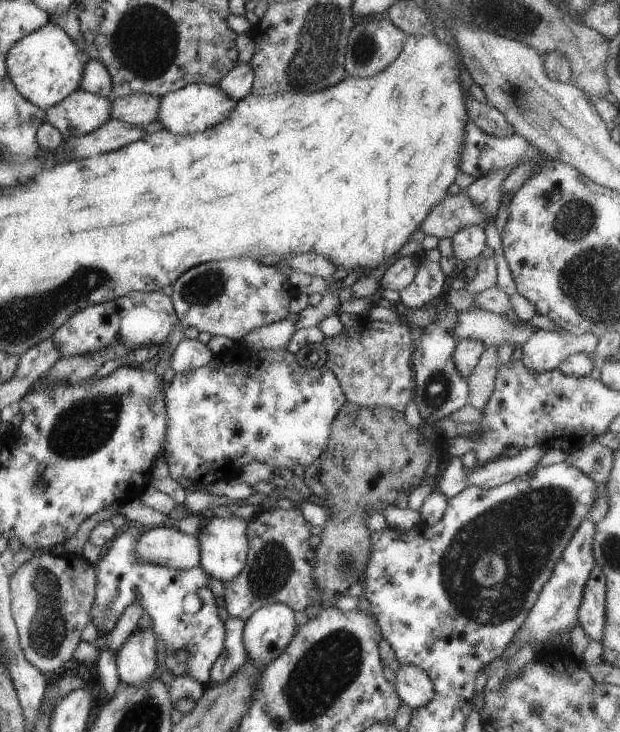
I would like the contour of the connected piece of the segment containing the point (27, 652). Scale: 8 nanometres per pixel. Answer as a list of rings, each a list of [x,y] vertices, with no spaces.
[[[34,555],[12,576],[11,616],[18,630],[19,644],[26,661],[45,674],[58,672],[73,658],[95,600],[94,565],[78,555]]]

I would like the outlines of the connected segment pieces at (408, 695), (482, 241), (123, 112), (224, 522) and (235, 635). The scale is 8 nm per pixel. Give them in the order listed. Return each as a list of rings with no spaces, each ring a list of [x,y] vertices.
[[[401,666],[396,674],[398,695],[403,705],[408,705],[413,710],[426,707],[435,697],[432,680],[425,671],[416,666]]]
[[[471,225],[453,236],[451,251],[459,265],[467,265],[478,259],[486,246],[485,228],[479,225]]]
[[[133,92],[131,95],[111,100],[110,118],[131,126],[144,127],[157,118],[158,106],[157,97]]]
[[[226,513],[226,516],[214,517],[208,524],[204,524],[198,538],[201,549],[201,568],[211,578],[218,579],[223,584],[234,581],[247,562],[249,550],[247,523],[232,513]]]
[[[229,617],[226,620],[224,650],[212,666],[209,675],[211,683],[229,680],[249,660],[247,649],[244,647],[245,627],[246,624],[241,619]]]

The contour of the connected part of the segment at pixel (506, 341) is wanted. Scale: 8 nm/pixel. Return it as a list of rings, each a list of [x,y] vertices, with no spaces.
[[[481,308],[458,313],[458,323],[455,327],[455,337],[458,342],[465,339],[475,339],[485,347],[524,345],[536,328],[528,322],[520,322],[511,315],[504,317]]]

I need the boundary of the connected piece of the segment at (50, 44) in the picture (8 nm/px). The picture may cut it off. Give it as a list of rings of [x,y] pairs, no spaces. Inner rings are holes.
[[[50,20],[10,48],[7,55],[7,72],[18,93],[31,104],[46,111],[80,89],[88,60],[80,46]]]

